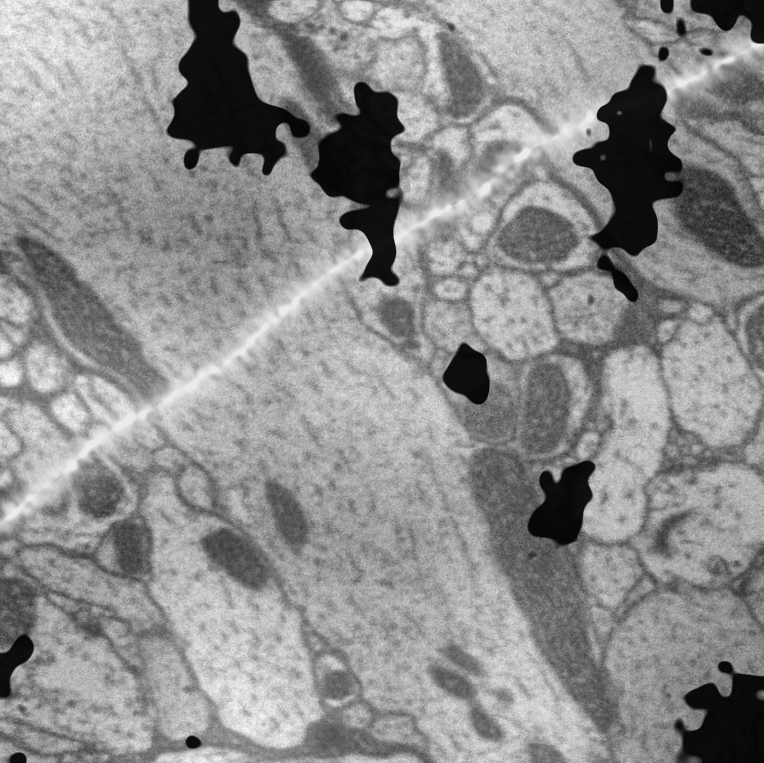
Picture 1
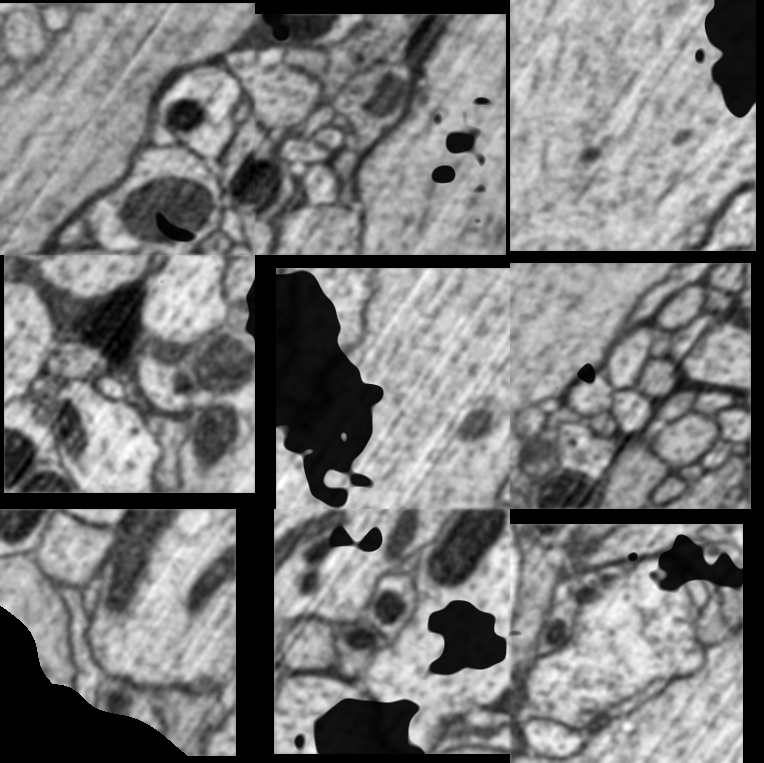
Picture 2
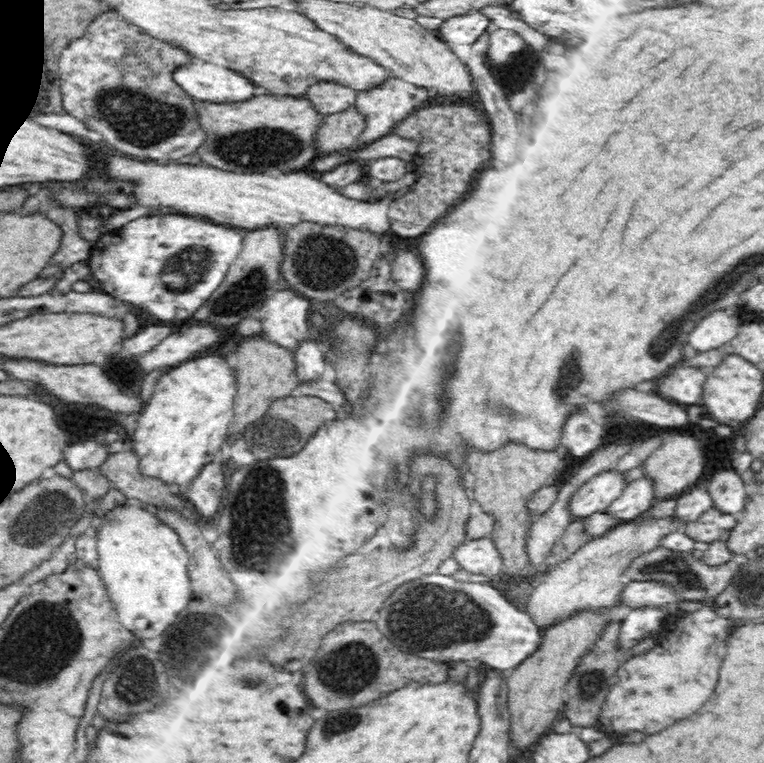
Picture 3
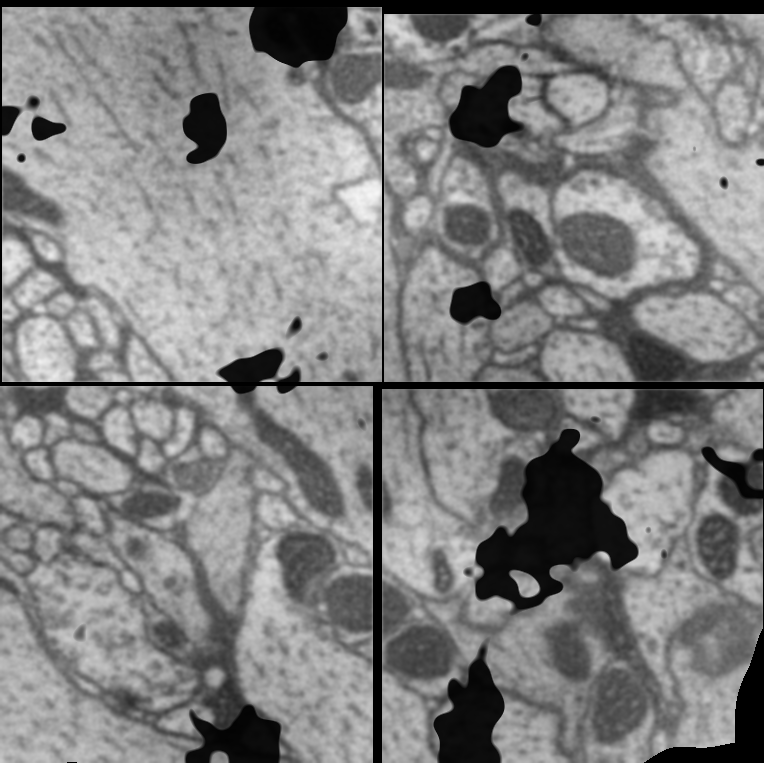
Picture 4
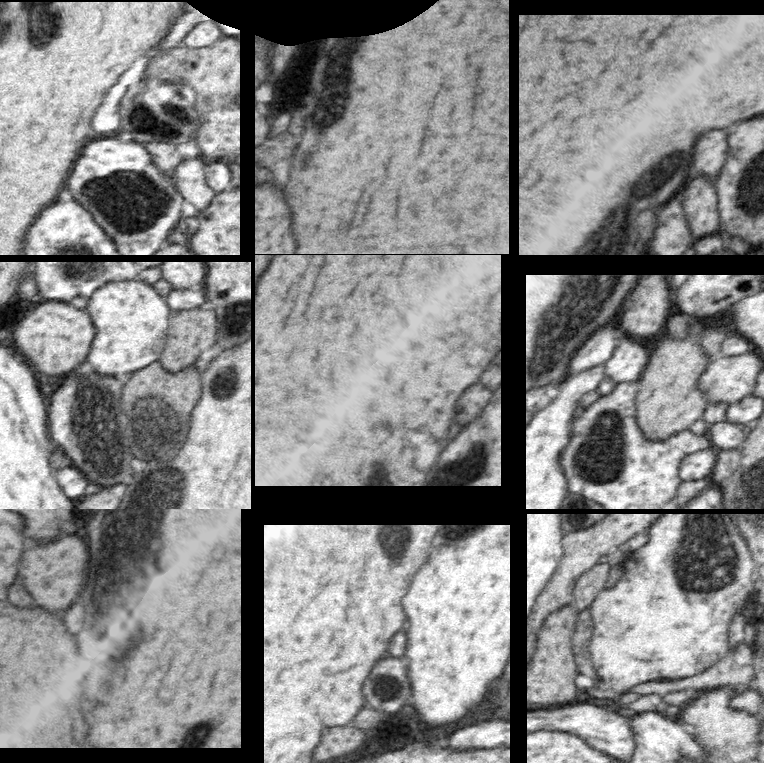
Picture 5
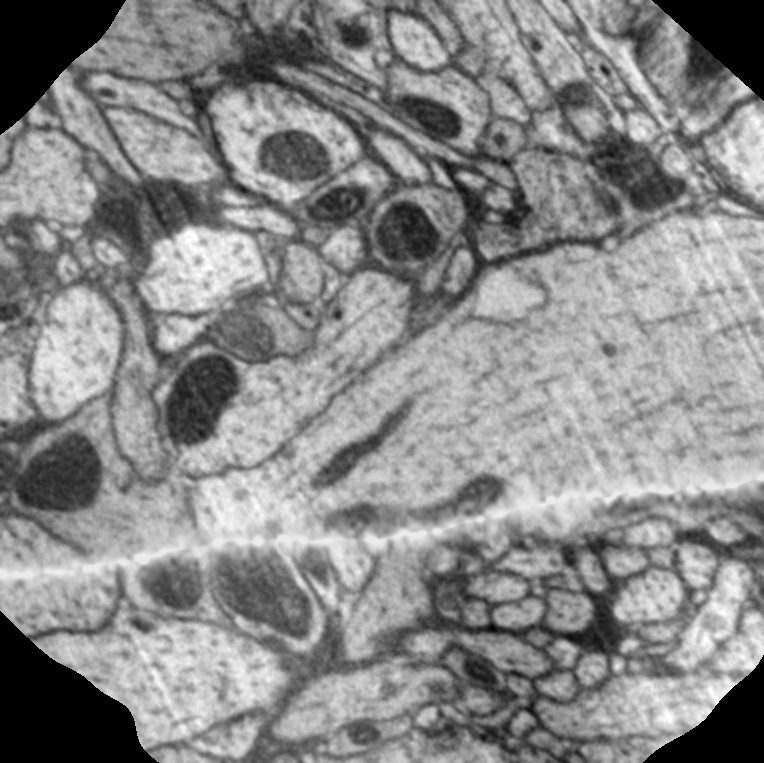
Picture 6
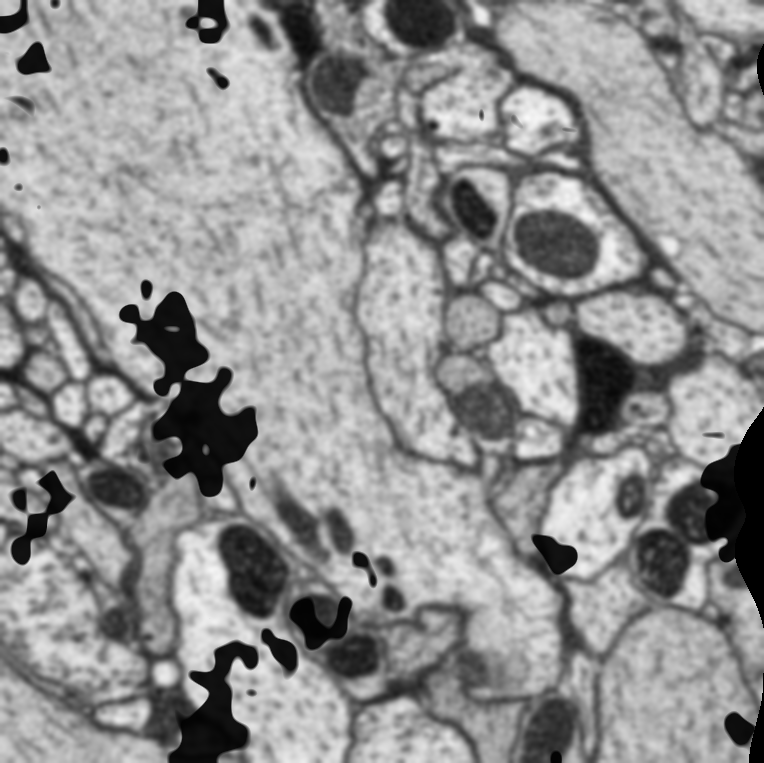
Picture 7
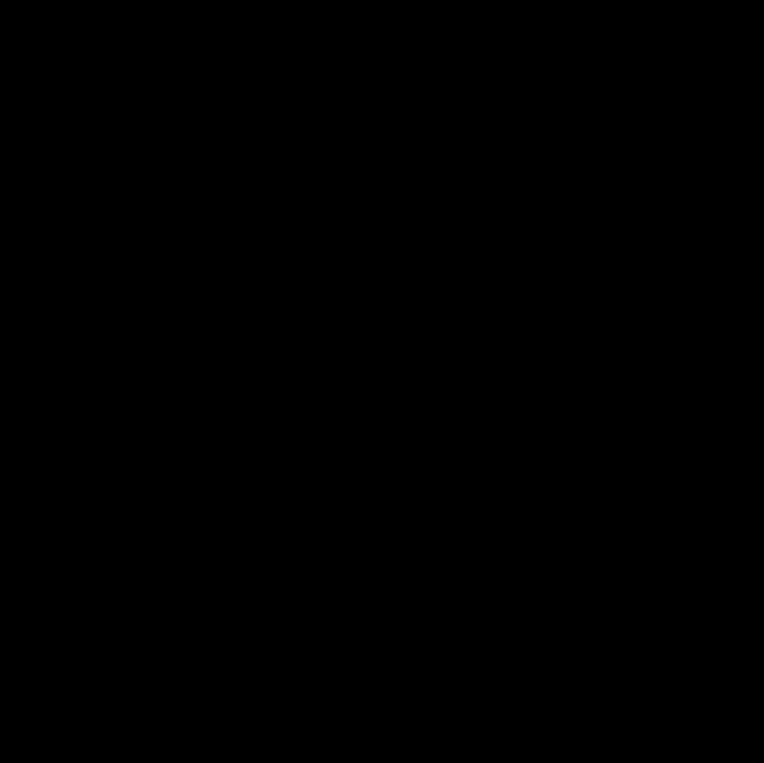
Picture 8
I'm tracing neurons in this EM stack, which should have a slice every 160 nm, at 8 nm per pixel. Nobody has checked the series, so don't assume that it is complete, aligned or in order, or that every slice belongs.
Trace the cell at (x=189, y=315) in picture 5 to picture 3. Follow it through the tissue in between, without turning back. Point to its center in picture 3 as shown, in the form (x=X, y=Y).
(x=265, y=371)

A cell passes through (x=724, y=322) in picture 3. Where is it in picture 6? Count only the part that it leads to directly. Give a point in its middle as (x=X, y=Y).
(x=652, y=533)

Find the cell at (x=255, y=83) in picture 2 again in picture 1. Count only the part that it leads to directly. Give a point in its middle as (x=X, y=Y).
(x=403, y=114)

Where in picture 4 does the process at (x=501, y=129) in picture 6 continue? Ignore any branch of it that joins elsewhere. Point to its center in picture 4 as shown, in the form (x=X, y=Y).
(x=451, y=90)

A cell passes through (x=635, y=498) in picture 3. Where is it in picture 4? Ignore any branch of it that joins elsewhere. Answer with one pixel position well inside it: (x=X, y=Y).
(x=115, y=427)

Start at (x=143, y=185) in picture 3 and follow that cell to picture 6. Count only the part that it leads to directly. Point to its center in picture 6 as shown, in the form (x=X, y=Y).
(x=399, y=157)

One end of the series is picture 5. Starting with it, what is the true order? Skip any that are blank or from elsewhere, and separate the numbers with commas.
5, 1, 2, 7, 4, 6, 3

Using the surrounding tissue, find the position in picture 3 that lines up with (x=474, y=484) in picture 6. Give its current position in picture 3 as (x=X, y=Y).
(x=542, y=394)

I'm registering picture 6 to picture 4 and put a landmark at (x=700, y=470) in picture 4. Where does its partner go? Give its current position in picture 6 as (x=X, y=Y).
(x=70, y=254)

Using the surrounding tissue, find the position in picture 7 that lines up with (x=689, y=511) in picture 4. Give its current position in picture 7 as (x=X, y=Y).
(x=630, y=535)

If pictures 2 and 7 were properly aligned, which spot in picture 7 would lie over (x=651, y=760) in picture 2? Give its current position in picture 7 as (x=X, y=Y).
(x=15, y=734)

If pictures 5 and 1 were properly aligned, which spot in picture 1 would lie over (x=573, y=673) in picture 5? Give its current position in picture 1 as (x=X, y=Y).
(x=160, y=719)

